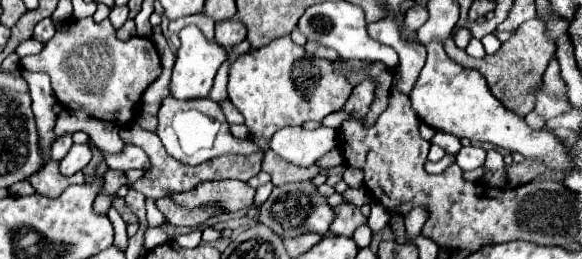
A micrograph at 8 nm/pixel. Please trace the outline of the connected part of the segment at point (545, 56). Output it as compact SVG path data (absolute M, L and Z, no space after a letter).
M530 19L524 25L520 25L514 31L514 35L506 43L502 43L500 51L496 51L494 55L486 55L484 59L474 59L466 51L458 49L452 37L444 41L444 47L452 61L464 67L478 69L488 79L490 91L498 97L498 101L504 103L506 109L514 111L518 117L526 117L534 109L534 89L542 83L540 79L544 77L544 71L556 53L556 43L546 35L546 25L540 19Z

